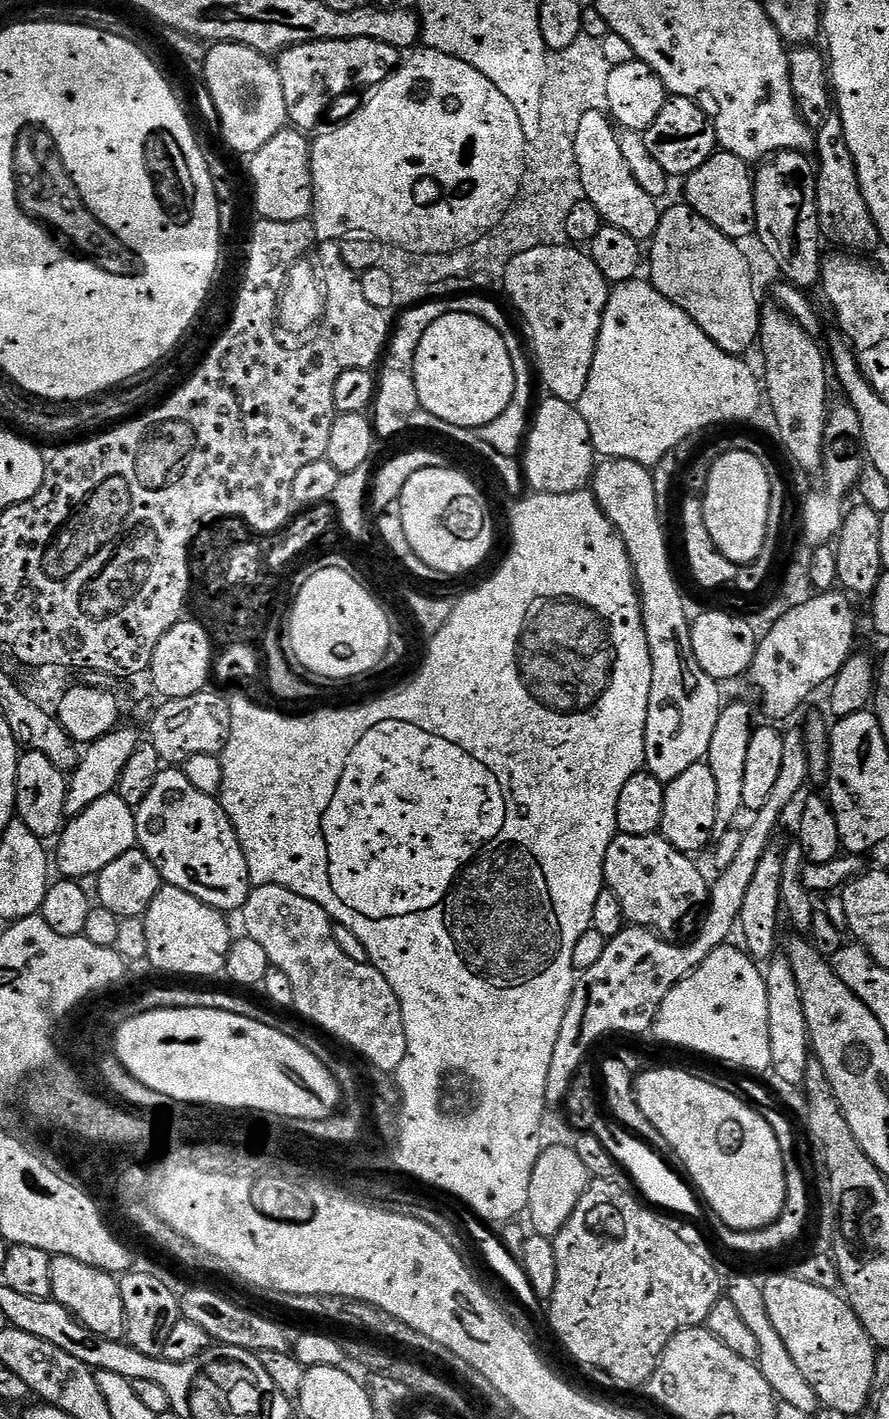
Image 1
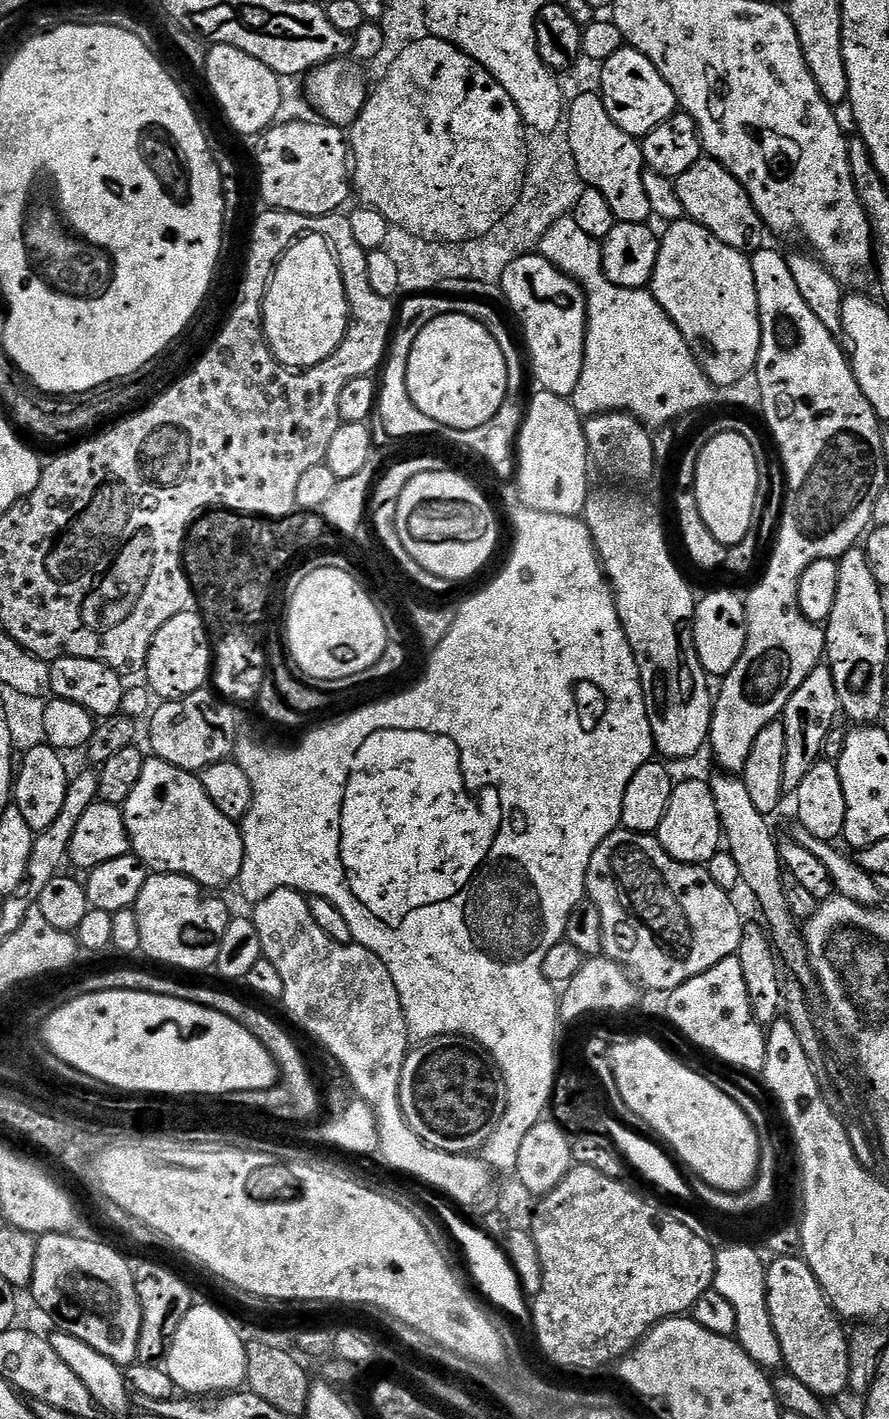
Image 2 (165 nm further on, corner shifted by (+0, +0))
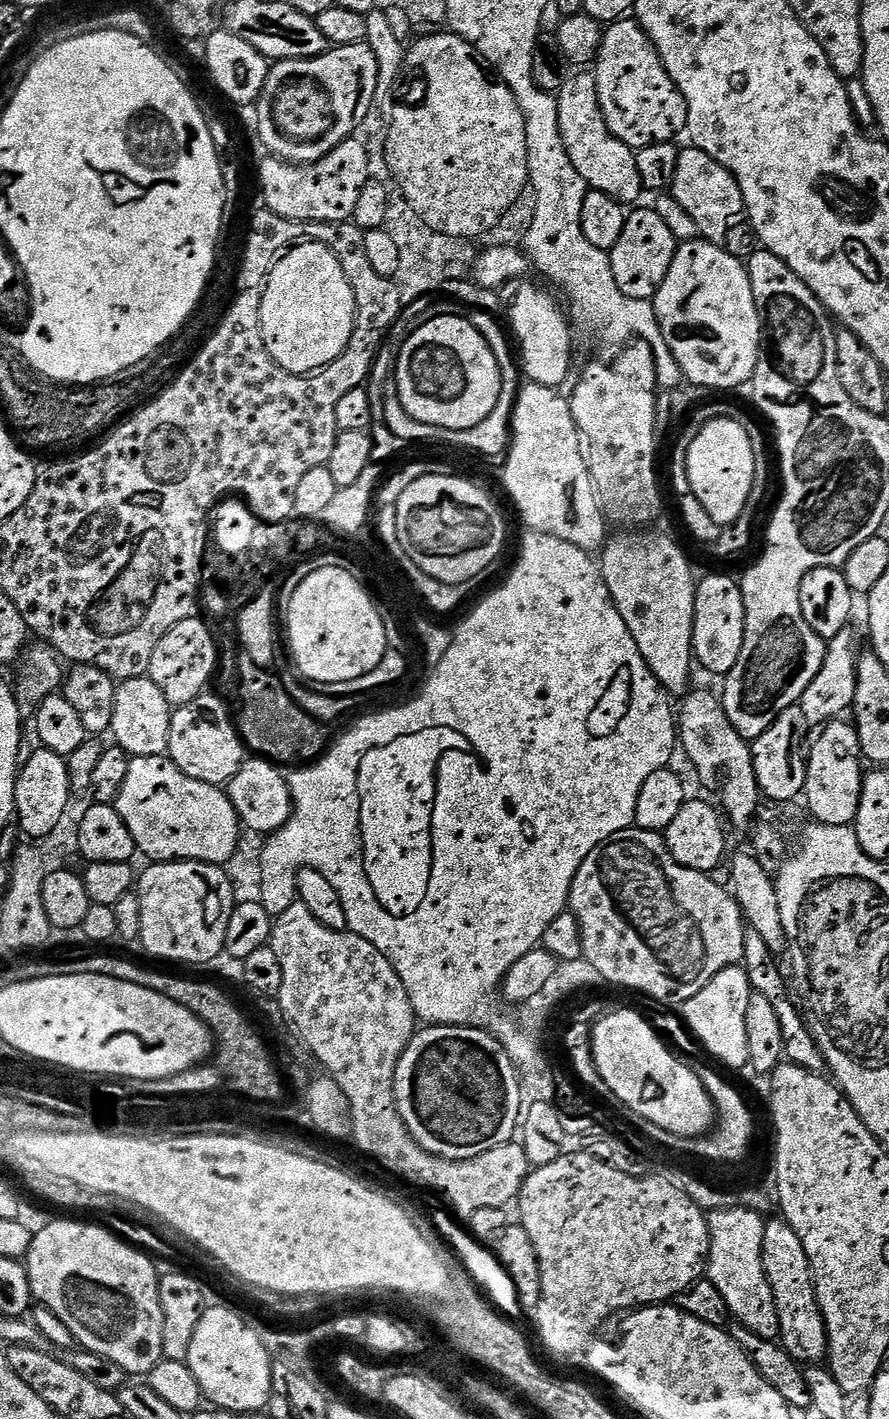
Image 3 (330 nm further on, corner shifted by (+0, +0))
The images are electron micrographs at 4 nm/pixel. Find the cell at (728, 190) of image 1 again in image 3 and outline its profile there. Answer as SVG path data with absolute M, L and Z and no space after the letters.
M691 146L680 148L680 157L674 170L674 176L670 185L670 194L694 218L696 231L703 239L708 240L714 246L725 248L733 254L739 253L740 247L750 240L750 225L748 214L744 211L744 199L738 182L710 154Z

